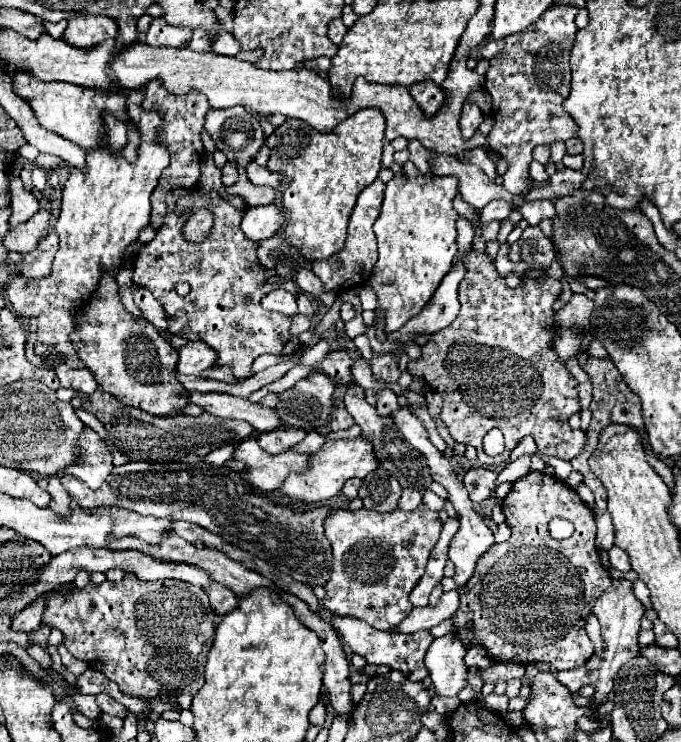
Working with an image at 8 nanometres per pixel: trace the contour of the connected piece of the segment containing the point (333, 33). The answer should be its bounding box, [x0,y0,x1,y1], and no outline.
[329,18,347,44]

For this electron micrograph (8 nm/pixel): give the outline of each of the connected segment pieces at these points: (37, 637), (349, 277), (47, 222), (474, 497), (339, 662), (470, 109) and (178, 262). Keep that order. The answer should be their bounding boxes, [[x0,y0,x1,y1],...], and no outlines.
[[29,624,51,650],[311,180,385,294],[3,210,51,254],[463,468,497,504],[277,590,353,722],[461,100,483,138],[133,190,291,380]]

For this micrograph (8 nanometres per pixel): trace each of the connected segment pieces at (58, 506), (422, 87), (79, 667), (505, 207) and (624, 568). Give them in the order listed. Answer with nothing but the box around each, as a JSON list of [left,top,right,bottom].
[[47,476,71,514],[409,82,445,114],[59,644,87,676],[481,200,515,224],[609,546,631,572]]

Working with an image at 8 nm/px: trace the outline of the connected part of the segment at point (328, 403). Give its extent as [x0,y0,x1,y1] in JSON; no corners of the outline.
[277,370,335,430]

